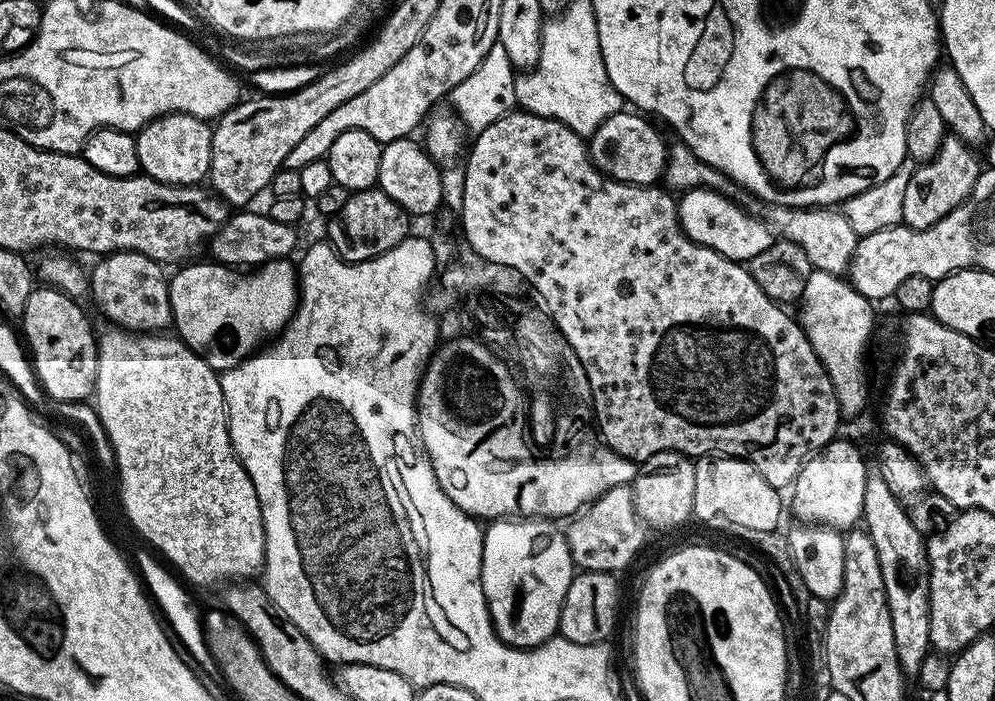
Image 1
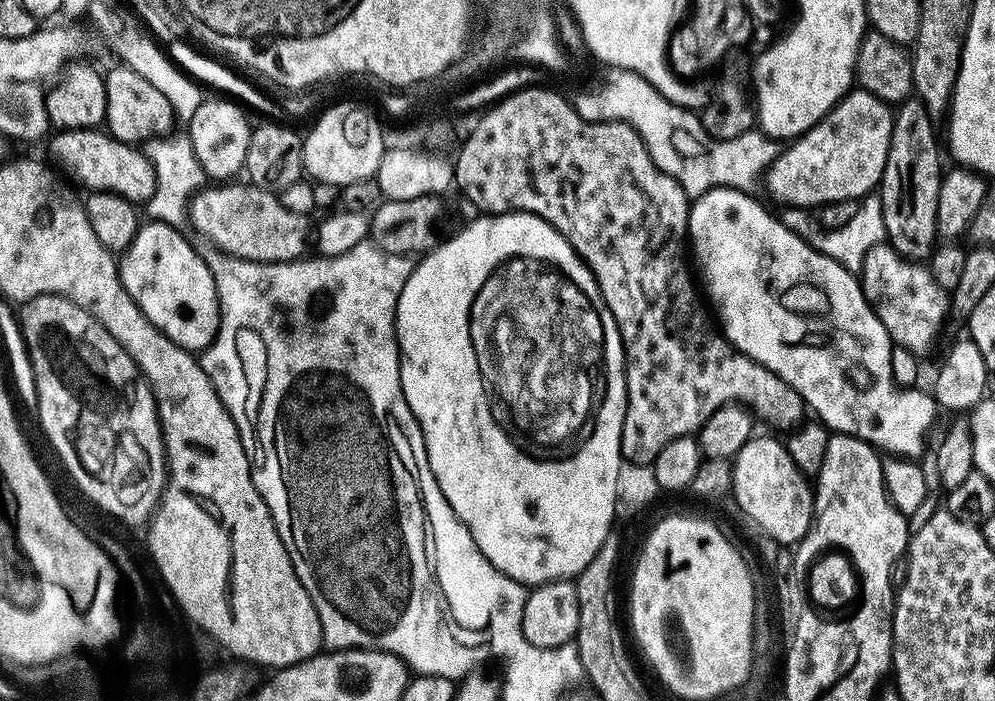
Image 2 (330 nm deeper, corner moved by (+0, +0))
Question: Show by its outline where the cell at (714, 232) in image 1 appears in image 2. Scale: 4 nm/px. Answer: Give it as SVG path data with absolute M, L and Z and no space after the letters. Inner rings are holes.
M863 90L849 91L810 131L777 155L762 177L762 188L788 208L819 210L833 202L859 201L883 176L893 115L885 100Z

